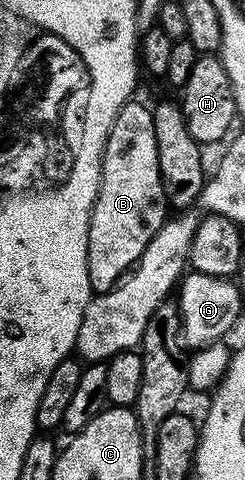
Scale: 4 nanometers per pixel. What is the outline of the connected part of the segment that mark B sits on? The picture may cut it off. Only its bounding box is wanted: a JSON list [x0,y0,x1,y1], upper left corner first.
[86,98,168,293]

